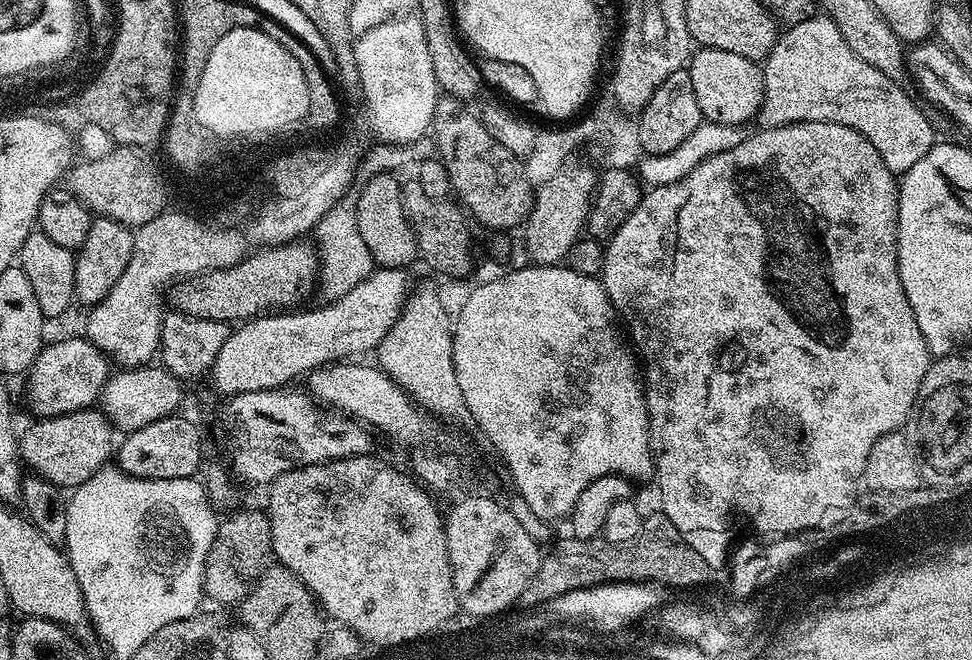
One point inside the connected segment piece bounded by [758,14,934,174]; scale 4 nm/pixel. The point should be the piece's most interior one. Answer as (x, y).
(813, 77)

